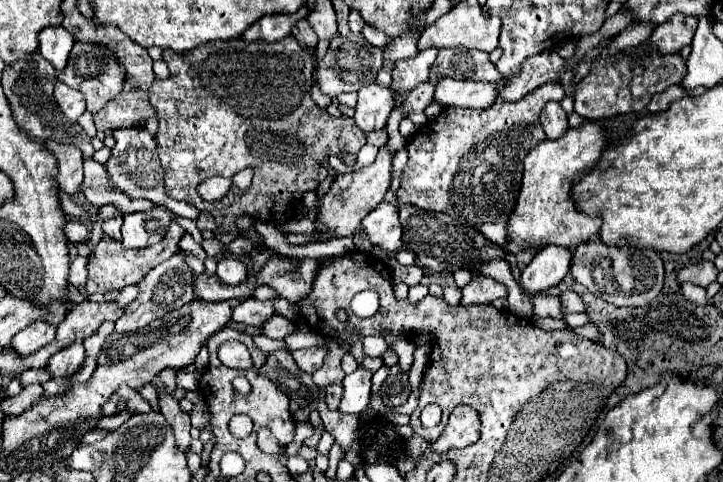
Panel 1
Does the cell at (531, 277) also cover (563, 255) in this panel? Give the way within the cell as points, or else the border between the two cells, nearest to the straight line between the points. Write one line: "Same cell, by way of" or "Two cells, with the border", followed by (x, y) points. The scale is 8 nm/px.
Same cell, by way of (548, 265)

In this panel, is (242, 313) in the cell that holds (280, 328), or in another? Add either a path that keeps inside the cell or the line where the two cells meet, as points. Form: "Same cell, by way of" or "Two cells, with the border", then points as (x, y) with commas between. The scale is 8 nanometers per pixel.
Two cells, with the border (261, 327), (267, 322), (267, 319), (272, 318), (272, 316), (275, 313)

